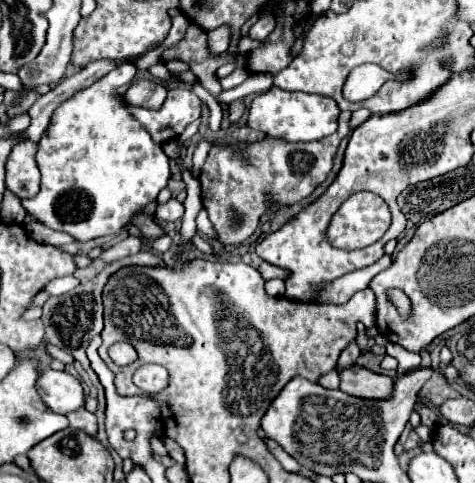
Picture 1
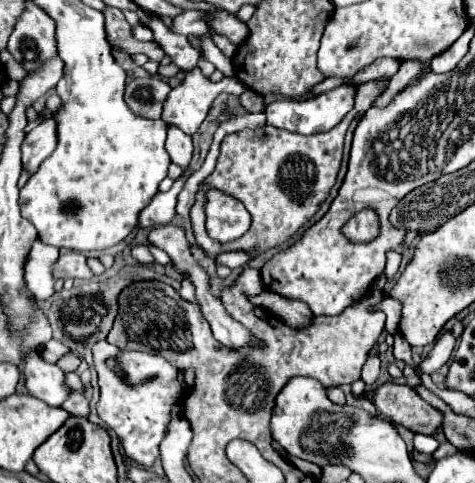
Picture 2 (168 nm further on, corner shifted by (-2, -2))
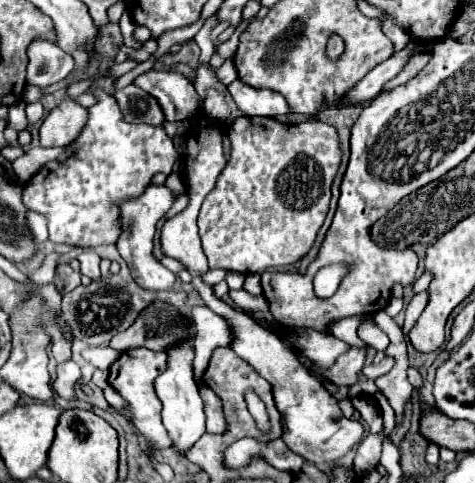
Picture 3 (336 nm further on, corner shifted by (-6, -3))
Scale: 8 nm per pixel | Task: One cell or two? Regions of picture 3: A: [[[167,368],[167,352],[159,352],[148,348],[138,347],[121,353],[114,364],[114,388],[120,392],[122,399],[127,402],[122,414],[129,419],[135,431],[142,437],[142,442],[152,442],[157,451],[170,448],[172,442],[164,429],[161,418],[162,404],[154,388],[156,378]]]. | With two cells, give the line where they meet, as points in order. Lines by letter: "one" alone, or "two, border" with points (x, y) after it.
A: one

